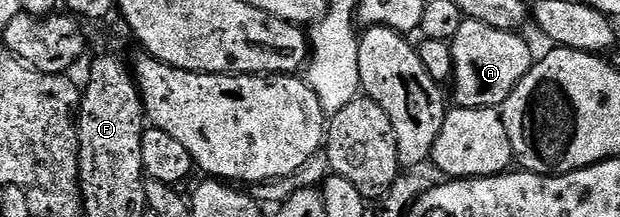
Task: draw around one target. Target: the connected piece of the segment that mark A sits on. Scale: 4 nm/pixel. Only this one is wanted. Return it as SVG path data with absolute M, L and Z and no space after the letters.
M462 18L459 33L455 33L449 43L453 58L452 102L459 107L504 107L515 85L523 81L535 62L535 54L523 36L516 31L491 29L491 25L483 25L483 21Z

